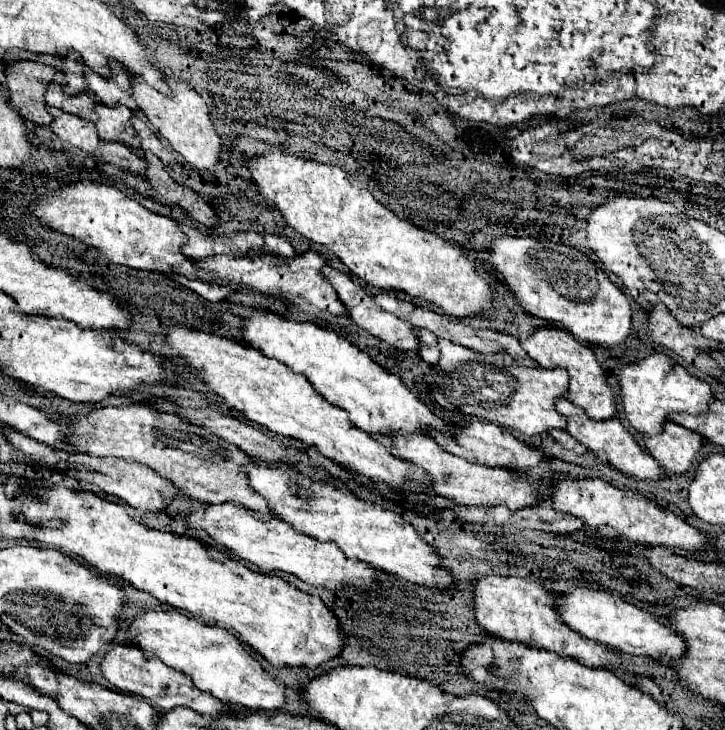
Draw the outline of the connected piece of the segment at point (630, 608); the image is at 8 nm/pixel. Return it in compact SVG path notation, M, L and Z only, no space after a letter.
M576 587L574 591L560 595L558 613L572 631L578 631L586 639L600 641L628 655L640 655L650 657L654 661L670 663L682 661L686 655L686 641L668 623L660 623L660 619L654 617L652 613L642 611L636 605L626 603L624 599L614 597L602 589Z

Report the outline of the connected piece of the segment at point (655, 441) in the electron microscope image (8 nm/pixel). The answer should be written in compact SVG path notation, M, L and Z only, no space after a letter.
M670 423L664 425L664 431L660 435L644 435L644 445L660 467L672 475L682 475L690 469L694 453L698 453L702 445L702 437L682 425Z

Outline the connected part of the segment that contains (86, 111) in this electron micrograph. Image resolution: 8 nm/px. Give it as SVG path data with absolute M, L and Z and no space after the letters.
M86 93L78 95L62 95L50 101L54 107L60 107L66 113L74 113L78 117L84 117L88 121L98 121L98 115L94 111L94 99Z

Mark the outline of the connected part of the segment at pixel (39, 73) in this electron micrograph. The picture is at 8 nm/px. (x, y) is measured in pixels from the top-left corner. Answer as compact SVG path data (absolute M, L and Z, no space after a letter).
M14 61L4 65L4 73L10 103L20 111L20 115L38 125L48 125L52 115L46 111L44 91L56 73L54 67L40 61Z

